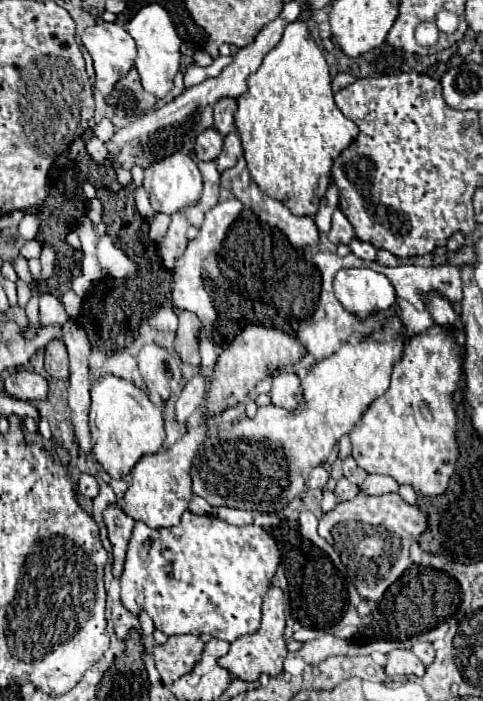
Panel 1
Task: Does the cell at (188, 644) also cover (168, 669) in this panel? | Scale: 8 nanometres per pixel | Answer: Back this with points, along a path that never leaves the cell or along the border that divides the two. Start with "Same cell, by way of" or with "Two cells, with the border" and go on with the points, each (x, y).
Same cell, by way of (169, 664)

